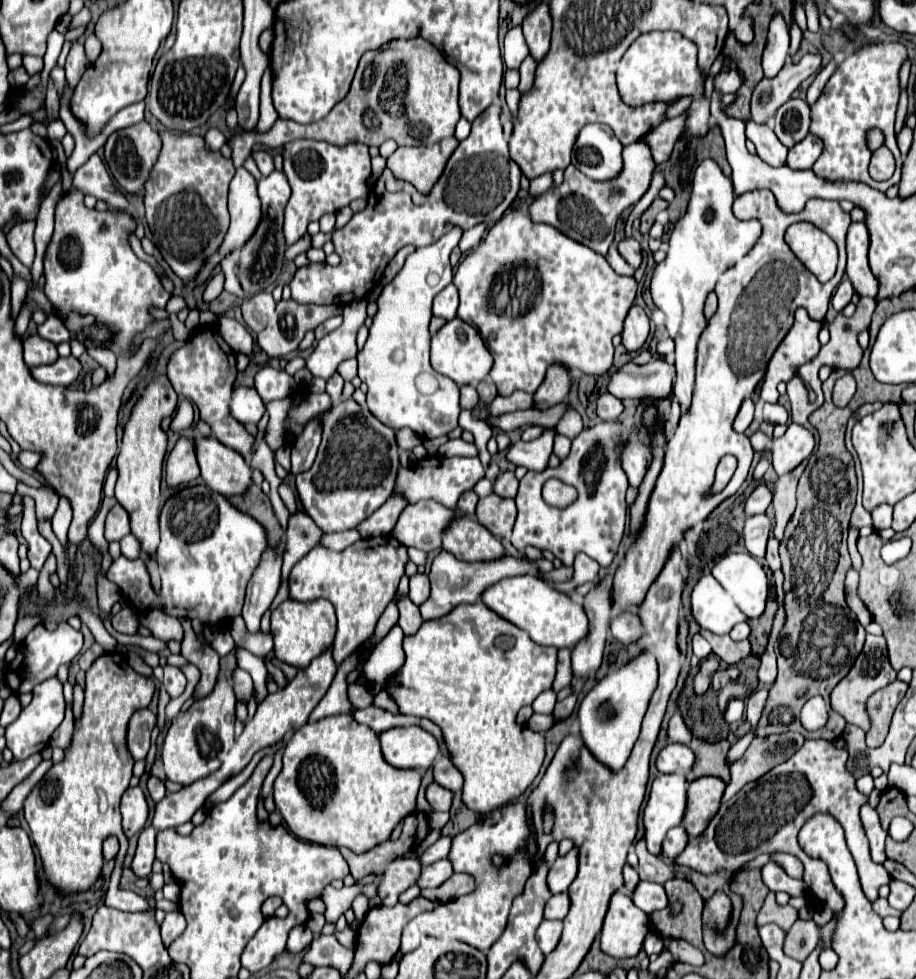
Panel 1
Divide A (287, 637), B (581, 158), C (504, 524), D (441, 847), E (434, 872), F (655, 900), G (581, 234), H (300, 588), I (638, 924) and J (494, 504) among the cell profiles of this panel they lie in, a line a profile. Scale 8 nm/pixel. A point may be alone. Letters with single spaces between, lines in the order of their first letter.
A
B
C J
D
E
F
G
H
I

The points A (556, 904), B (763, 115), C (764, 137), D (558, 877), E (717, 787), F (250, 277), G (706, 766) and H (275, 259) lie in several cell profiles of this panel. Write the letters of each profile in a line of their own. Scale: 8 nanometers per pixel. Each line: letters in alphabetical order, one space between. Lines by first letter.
A
B
C
D
E
F H
G

